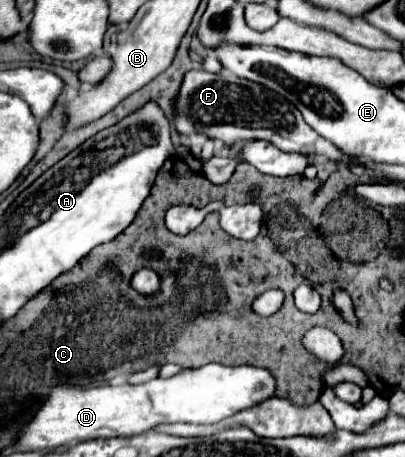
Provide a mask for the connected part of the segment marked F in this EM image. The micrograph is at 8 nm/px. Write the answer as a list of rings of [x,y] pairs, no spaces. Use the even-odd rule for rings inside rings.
[[[190,70],[182,82],[182,94],[178,96],[178,118],[176,130],[180,134],[192,134],[200,128],[200,132],[208,138],[218,138],[224,144],[234,144],[236,140],[248,142],[254,138],[268,140],[280,150],[286,152],[302,152],[302,154],[316,154],[324,156],[326,160],[334,160],[346,164],[348,168],[354,166],[354,160],[322,136],[318,136],[302,118],[296,106],[286,102],[274,90],[264,88],[262,84],[238,78],[234,74],[210,74],[206,70]]]

